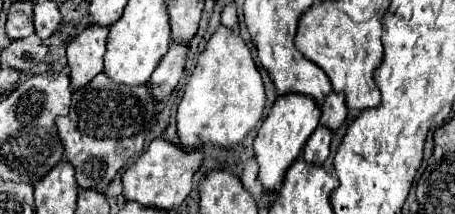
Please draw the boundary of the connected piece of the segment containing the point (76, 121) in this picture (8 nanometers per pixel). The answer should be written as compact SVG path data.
M103 72L89 84L73 92L73 104L67 116L57 118L59 136L65 146L65 158L75 166L77 184L105 192L113 176L145 148L145 138L151 126L157 122L157 106L149 84L143 86L119 86Z

